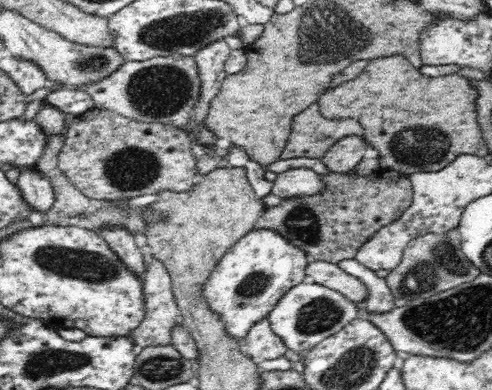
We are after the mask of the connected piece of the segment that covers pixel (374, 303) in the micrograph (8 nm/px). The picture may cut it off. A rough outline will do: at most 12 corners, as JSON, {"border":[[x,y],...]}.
{"border":[[355,258],[337,265],[368,289],[364,301],[368,314],[395,309],[395,297],[385,279]]}

